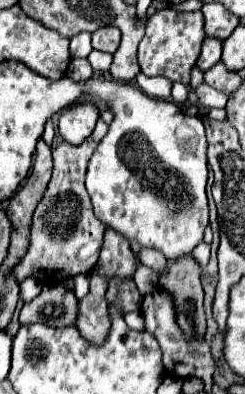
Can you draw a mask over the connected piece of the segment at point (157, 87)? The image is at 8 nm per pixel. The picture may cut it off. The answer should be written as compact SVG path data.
M138 74L138 88L152 98L160 98L160 100L168 100L170 98L170 90L172 90L172 82L158 76L158 78L148 78Z

